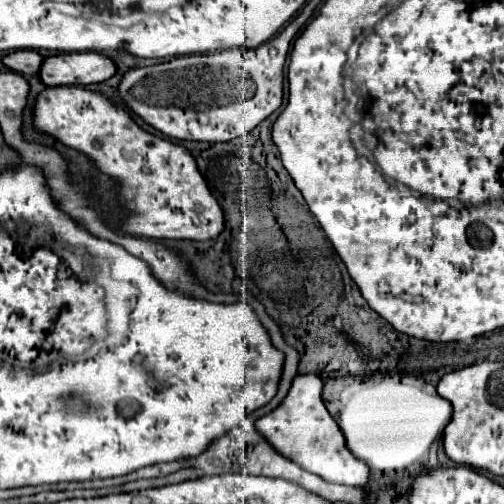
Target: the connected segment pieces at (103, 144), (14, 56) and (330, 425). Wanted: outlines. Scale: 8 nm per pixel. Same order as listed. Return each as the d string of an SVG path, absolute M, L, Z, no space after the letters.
M48 87L34 107L34 127L50 133L64 145L88 155L96 167L118 179L132 217L124 231L154 239L214 239L224 231L224 211L210 193L196 159L182 145L146 133L130 117L128 109L100 91L84 87Z
M14 51L4 57L4 65L16 73L22 75L36 75L40 71L40 65L44 63L44 57L38 51Z
M318 373L296 375L280 407L258 419L256 427L280 455L296 461L302 469L308 469L332 483L364 487L368 483L370 469L348 451L338 423L332 419L322 401L322 387L324 379Z

